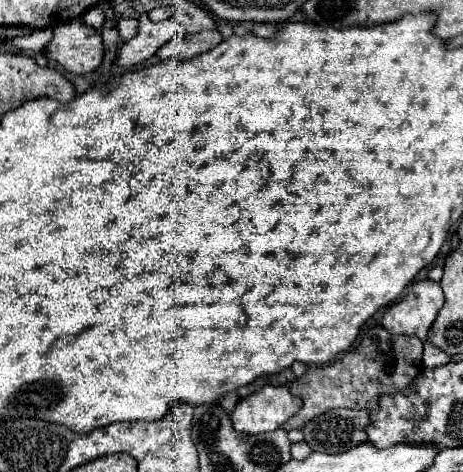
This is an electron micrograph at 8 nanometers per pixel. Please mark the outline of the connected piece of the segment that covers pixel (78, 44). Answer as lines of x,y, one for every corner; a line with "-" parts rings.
71,19
53,29
53,39
45,47
45,55
67,71
85,75
95,71
103,61
103,41
99,31

